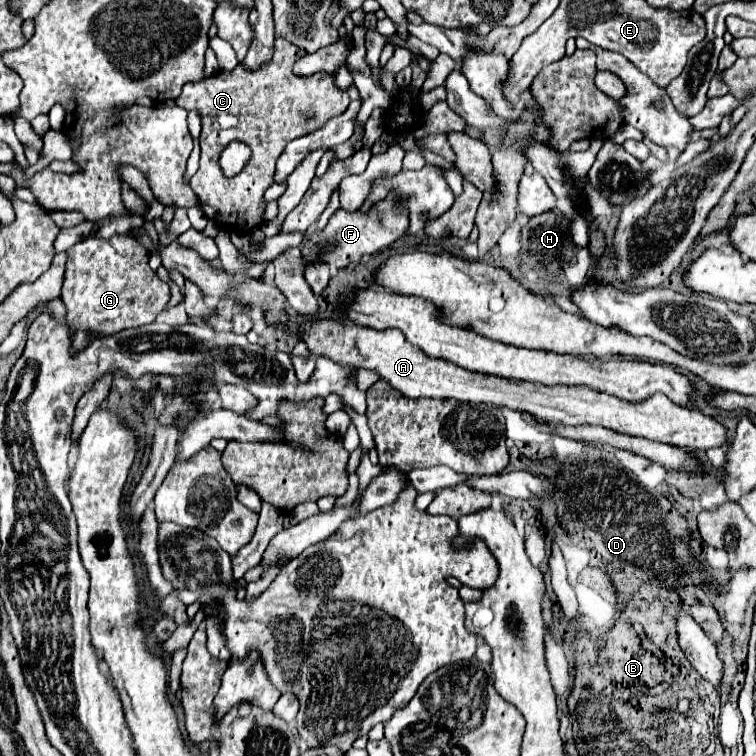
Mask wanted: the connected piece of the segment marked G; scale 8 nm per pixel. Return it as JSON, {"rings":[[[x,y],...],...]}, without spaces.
{"rings":[[[130,234],[100,240],[88,236],[68,250],[68,264],[62,286],[62,302],[68,310],[66,320],[74,332],[74,348],[86,344],[86,334],[116,334],[126,328],[138,328],[154,322],[170,300],[170,288],[158,280],[148,266],[148,252]]]}

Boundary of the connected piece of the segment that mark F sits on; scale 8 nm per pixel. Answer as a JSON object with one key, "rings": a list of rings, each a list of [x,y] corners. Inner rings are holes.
{"rings":[[[380,200],[380,204],[372,208],[372,212],[364,212],[364,210],[350,212],[338,208],[328,220],[324,230],[310,232],[308,240],[302,244],[302,256],[306,264],[324,258],[334,268],[346,268],[350,262],[358,262],[364,254],[374,254],[380,248],[390,246],[406,232],[408,232],[408,216],[404,216],[404,212],[402,214],[396,212],[396,204],[392,204],[392,200]]]}

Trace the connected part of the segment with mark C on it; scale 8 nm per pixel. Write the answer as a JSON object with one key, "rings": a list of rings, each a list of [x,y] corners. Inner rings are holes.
{"rings":[[[276,38],[272,62],[258,72],[246,72],[234,68],[230,72],[220,70],[208,80],[196,84],[184,84],[176,104],[184,110],[196,110],[202,118],[200,134],[200,168],[190,180],[190,188],[198,198],[198,206],[208,220],[218,224],[226,232],[252,232],[264,222],[264,192],[274,182],[276,160],[284,152],[286,144],[294,138],[306,136],[322,128],[330,118],[340,116],[350,98],[336,86],[336,78],[330,72],[314,72],[312,76],[296,76],[292,64],[306,52],[296,48],[284,38]],[[306,112],[314,112],[314,118],[304,118]],[[240,140],[252,148],[252,164],[228,180],[220,172],[220,154],[224,148]]]}

